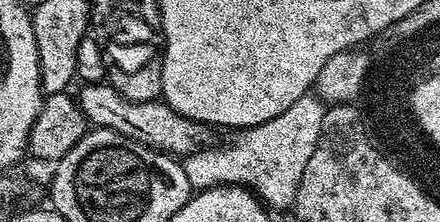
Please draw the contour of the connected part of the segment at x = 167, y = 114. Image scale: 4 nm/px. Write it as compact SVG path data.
M86 83L81 88L82 90L76 93L76 100L91 126L111 129L128 139L143 141L150 148L171 155L194 153L211 140L211 130L207 126L177 113L161 99L132 103L132 99L124 99L124 95L120 95L120 91L116 91L109 83Z

